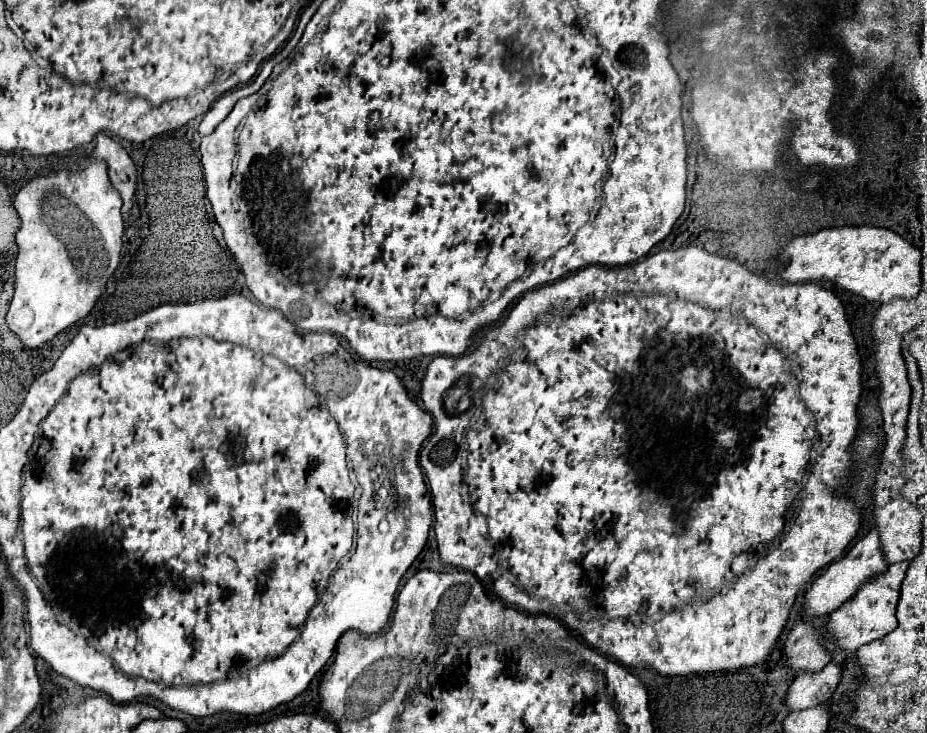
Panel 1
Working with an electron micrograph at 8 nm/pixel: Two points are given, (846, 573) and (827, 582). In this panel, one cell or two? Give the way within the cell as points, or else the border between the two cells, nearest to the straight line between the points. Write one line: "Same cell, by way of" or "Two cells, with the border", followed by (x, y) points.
Same cell, by way of (831, 573)

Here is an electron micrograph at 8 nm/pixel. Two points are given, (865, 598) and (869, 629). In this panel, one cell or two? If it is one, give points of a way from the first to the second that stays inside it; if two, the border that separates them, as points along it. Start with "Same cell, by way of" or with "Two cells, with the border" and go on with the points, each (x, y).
Same cell, by way of (866, 614)

